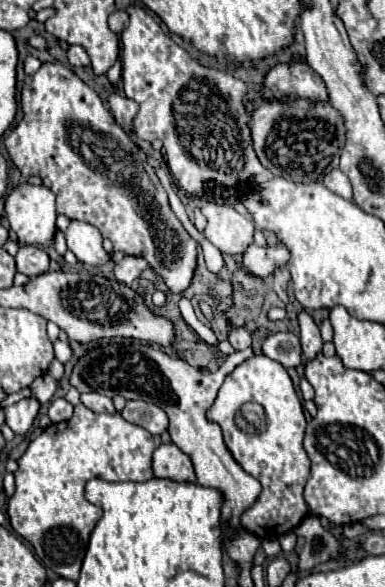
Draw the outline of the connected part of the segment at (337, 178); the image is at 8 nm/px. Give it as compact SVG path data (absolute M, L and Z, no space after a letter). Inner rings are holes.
M334 169L330 175L326 175L326 177L324 177L324 185L326 185L332 193L340 195L342 199L352 199L350 179L348 179L340 169Z

